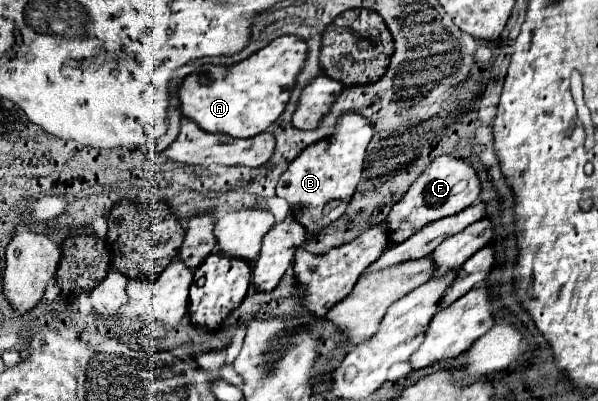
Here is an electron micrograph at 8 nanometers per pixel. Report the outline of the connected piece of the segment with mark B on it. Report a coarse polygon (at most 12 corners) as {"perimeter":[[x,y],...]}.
{"perimeter":[[360,112],[306,146],[280,176],[314,238],[338,220],[374,134]]}

